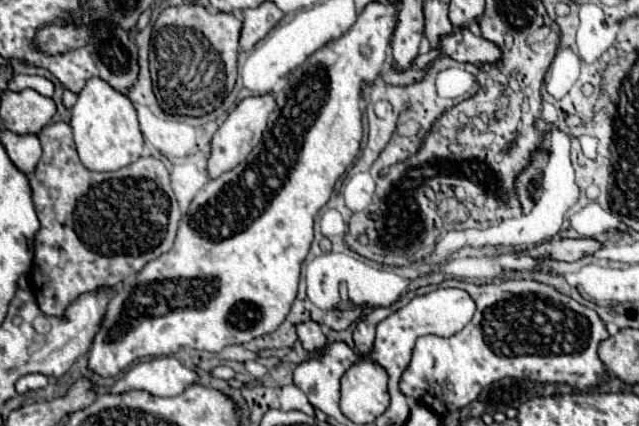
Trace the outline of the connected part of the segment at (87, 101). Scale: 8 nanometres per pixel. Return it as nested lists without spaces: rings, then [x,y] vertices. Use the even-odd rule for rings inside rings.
[[[98,77],[90,79],[80,91],[78,101],[72,107],[70,127],[74,131],[78,157],[90,171],[116,171],[138,161],[138,157],[142,155],[144,139],[138,127],[134,105],[126,95],[118,93]]]

